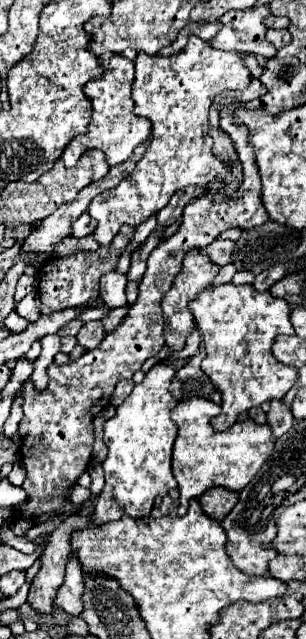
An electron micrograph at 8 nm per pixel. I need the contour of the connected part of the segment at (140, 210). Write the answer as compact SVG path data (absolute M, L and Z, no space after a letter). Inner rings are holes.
M190 36L186 48L170 58L138 54L136 80L132 84L134 112L152 122L152 142L134 172L116 188L102 194L102 200L92 200L88 214L98 220L94 240L100 246L108 246L124 224L140 226L160 212L178 190L206 186L228 176L228 166L212 154L208 110L218 94L226 90L242 92L248 88L248 80L250 74L242 62L242 54L214 50L198 36Z

